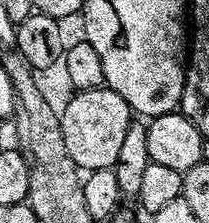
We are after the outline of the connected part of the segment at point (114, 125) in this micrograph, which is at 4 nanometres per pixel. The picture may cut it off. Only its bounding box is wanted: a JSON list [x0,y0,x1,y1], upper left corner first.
[60,87,131,172]

